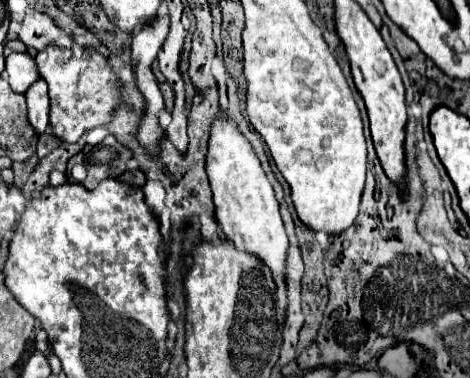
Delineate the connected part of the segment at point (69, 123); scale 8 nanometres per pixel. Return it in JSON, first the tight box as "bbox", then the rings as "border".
{"bbox":[35,46,121,142],"border":[[[57,46],[45,48],[35,56],[43,80],[49,84],[51,112],[49,122],[53,124],[53,134],[63,142],[77,142],[85,130],[103,126],[111,120],[115,106],[121,102],[119,80],[111,76],[107,60],[93,52],[85,50],[81,58],[75,58],[71,50],[61,50]]]}

